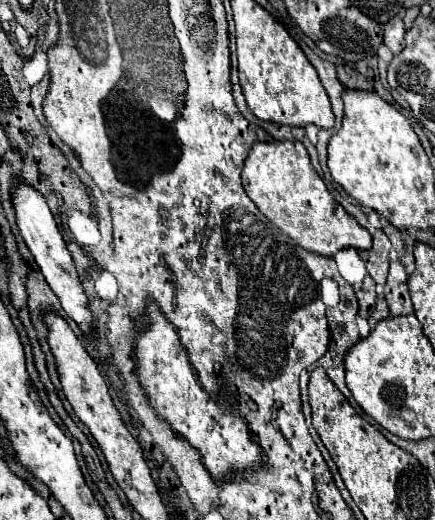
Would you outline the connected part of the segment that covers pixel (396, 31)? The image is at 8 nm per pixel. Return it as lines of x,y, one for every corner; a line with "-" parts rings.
394,16
394,18
390,18
390,22
384,24
384,44
386,44
394,54
402,52
404,34
406,34
406,28
404,28
402,18

